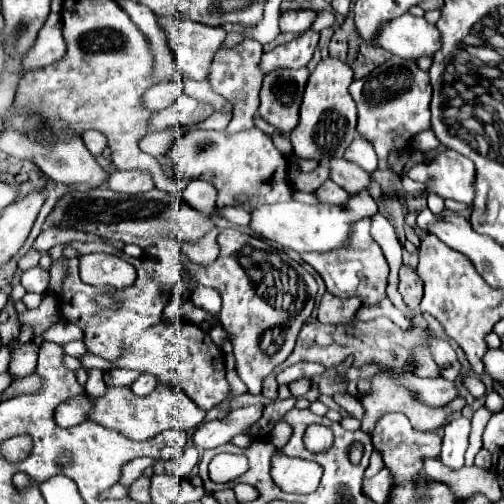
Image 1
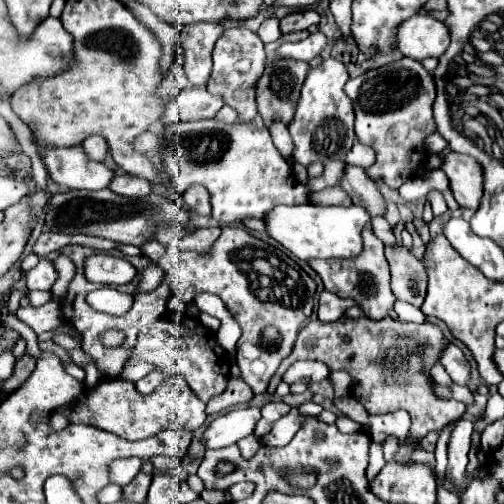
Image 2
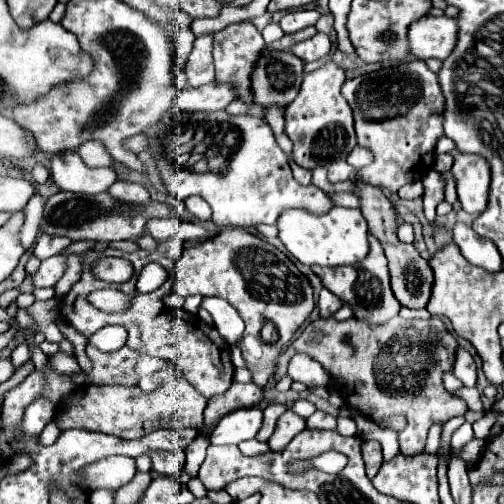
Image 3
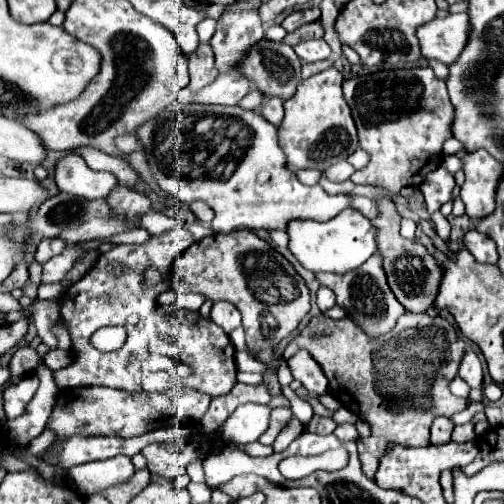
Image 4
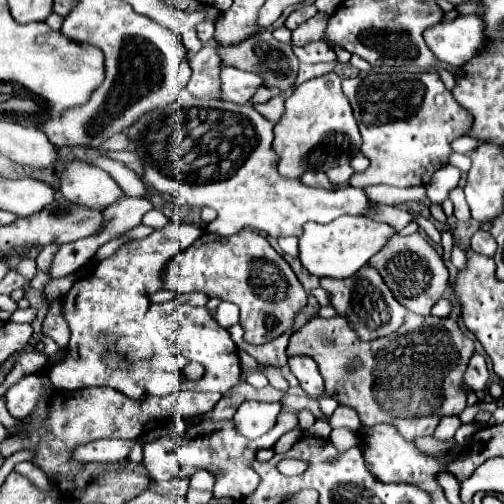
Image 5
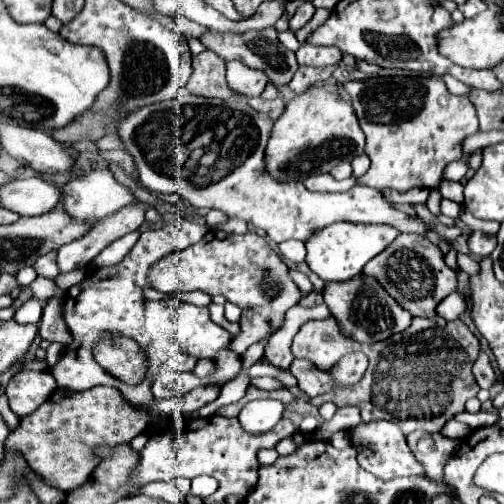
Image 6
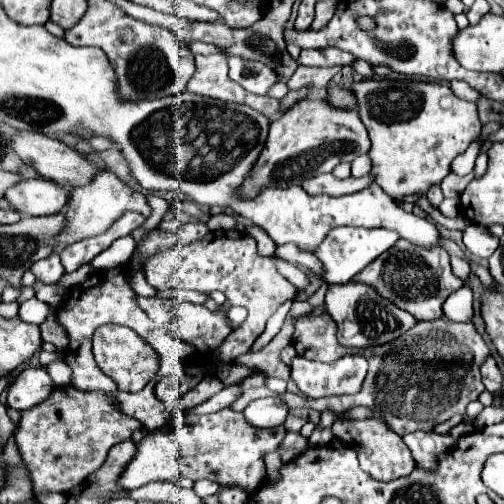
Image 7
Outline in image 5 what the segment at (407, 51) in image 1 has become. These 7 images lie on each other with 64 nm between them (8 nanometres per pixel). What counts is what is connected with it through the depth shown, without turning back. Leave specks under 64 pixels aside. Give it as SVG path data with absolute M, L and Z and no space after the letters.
M458 14L454 20L442 20L424 30L424 42L438 60L452 64L452 66L462 66L484 46L482 20L478 14Z

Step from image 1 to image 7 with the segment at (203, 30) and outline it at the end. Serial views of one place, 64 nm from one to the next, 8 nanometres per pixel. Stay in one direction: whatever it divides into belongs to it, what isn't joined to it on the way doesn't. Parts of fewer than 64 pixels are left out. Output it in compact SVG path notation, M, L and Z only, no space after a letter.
M222 54L196 56L196 72L188 82L188 92L202 94L208 98L218 98L224 102L248 104L250 108L262 114L272 114L266 110L268 106L264 104L264 96L244 92L244 88L240 88L238 84L232 84L232 80L228 78L226 56Z

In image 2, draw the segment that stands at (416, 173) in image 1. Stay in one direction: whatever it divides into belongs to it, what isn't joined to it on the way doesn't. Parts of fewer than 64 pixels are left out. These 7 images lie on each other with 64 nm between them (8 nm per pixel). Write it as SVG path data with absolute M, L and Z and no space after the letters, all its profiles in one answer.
M446 152L442 156L444 174L450 180L450 190L456 198L456 202L462 208L476 210L480 204L480 192L482 192L482 176L480 176L480 164L472 156Z

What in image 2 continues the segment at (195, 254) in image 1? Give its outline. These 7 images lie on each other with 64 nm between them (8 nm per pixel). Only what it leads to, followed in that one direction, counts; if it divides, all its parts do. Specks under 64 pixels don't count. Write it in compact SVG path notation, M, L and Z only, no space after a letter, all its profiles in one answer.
M212 226L212 228L200 228L194 234L178 240L178 248L180 250L192 250L192 252L204 252L208 254L212 248L212 242L220 236L220 228Z

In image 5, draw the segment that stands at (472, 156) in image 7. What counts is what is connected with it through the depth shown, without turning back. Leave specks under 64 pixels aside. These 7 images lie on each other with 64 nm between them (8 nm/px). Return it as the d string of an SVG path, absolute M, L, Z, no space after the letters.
M446 164L440 170L432 174L432 180L426 184L426 196L434 204L442 204L448 200L448 194L458 186L460 182L460 170Z

